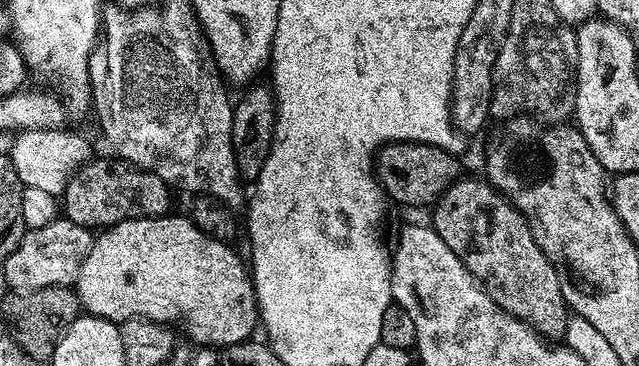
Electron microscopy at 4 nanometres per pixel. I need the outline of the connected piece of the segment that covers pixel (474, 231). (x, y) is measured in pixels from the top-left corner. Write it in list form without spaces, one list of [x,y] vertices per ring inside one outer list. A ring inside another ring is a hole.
[[[467,176],[452,183],[435,203],[436,211],[432,214],[430,225],[442,240],[462,260],[464,267],[476,277],[476,281],[484,287],[484,291],[512,318],[524,322],[535,334],[545,340],[563,339],[570,311],[562,296],[562,288],[558,284],[558,272],[546,260],[542,248],[534,240],[524,215],[508,201],[499,191],[493,190],[487,181],[475,182]]]

